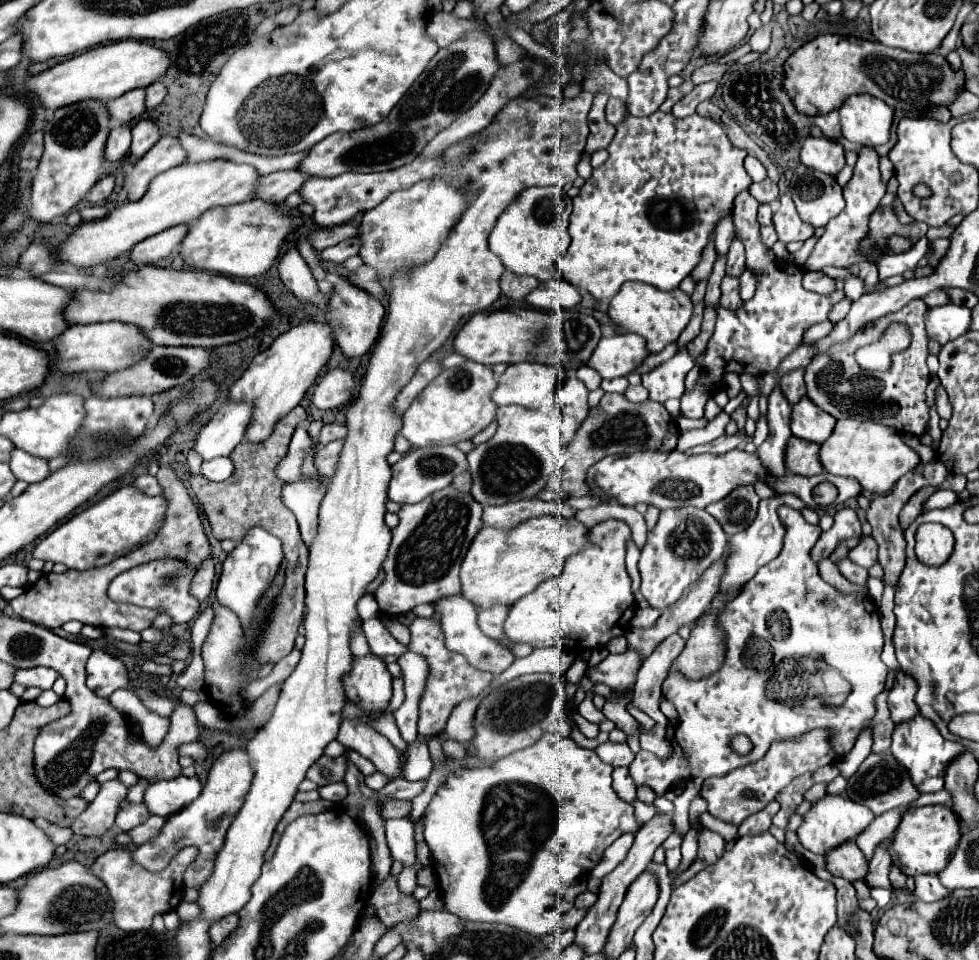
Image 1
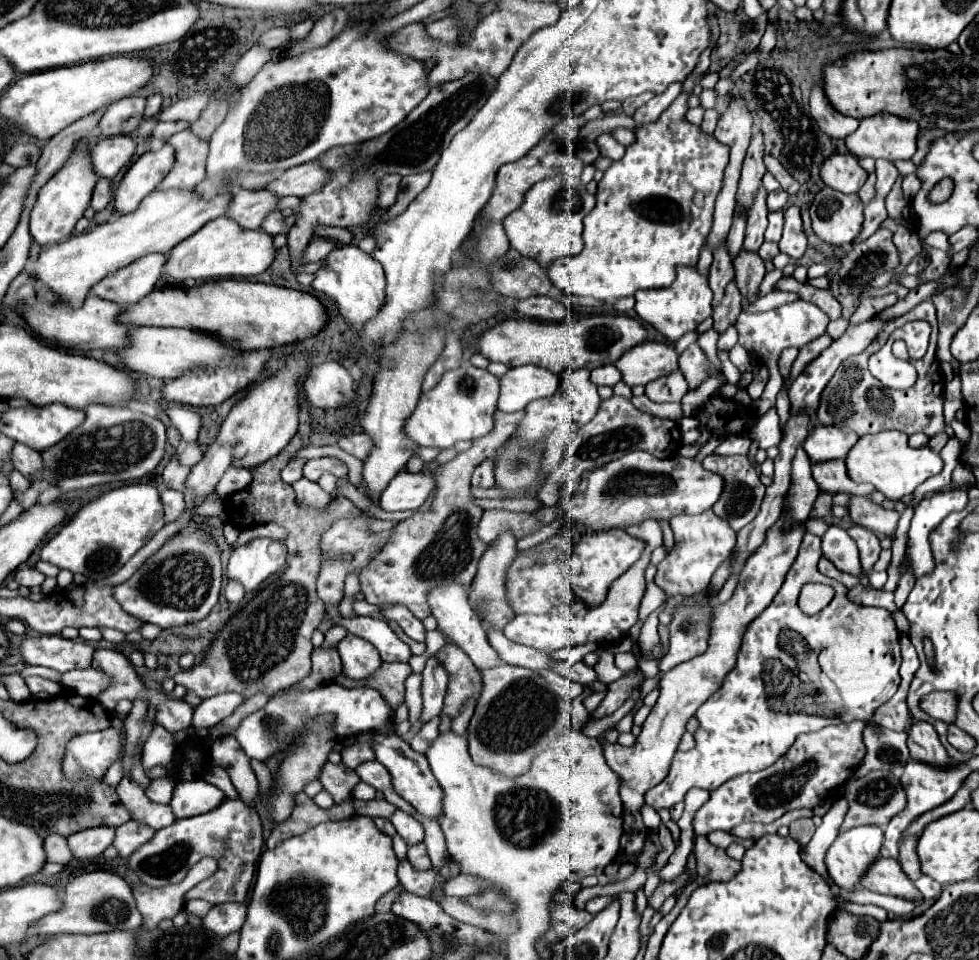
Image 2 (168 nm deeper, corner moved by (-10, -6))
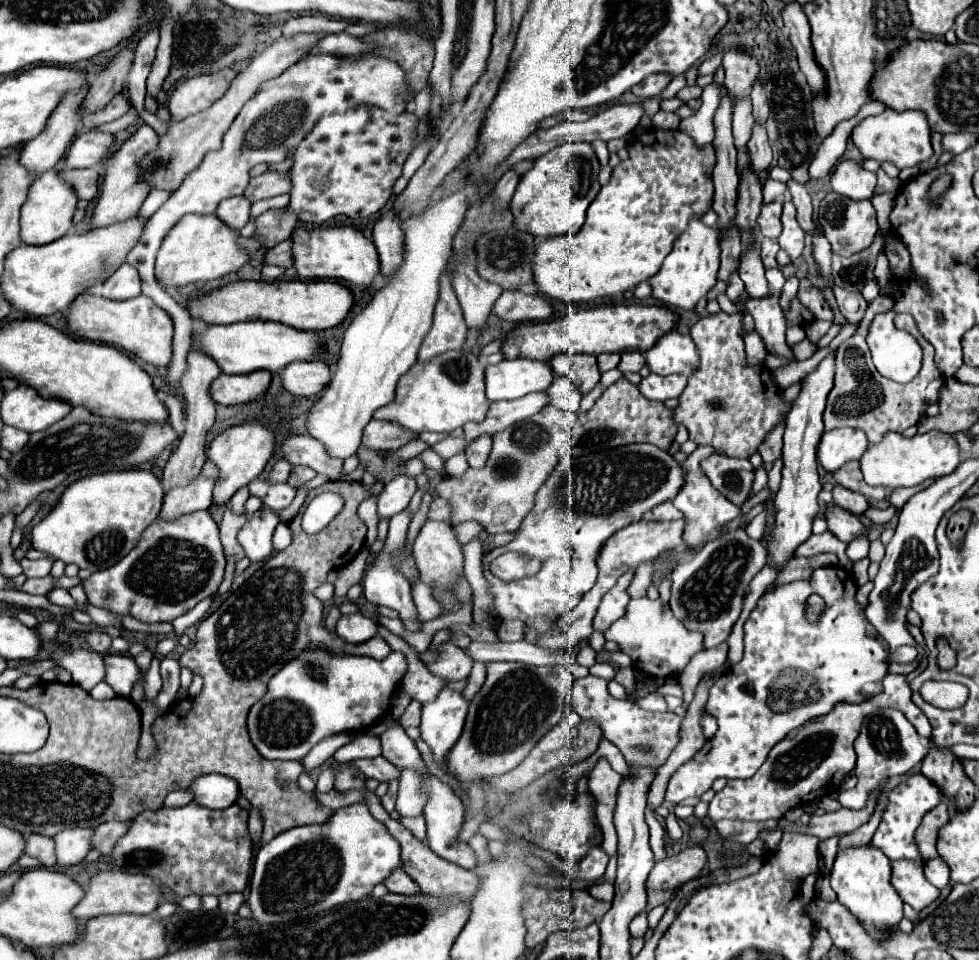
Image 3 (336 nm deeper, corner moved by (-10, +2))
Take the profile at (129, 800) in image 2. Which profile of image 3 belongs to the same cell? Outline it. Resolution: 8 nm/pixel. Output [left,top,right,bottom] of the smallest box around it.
[165,790,191,808]

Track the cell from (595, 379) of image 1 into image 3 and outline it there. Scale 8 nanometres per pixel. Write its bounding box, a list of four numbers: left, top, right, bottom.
[597,354,619,372]

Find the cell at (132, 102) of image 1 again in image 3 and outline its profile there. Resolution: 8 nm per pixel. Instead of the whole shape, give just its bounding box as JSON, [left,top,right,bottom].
[83,94,131,130]

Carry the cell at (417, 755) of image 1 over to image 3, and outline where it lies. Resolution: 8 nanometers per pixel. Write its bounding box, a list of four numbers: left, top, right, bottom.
[379,628,445,704]

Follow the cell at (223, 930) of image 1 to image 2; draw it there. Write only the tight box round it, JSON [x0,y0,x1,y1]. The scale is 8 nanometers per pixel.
[203,902,247,938]

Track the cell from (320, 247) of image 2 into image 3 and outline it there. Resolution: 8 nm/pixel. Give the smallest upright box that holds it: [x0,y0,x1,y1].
[265,240,293,268]

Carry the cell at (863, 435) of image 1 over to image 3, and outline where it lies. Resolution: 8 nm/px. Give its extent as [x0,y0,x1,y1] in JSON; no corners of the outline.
[861,432,959,490]

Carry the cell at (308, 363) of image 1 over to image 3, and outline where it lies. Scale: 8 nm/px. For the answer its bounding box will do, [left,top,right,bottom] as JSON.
[207,420,277,506]

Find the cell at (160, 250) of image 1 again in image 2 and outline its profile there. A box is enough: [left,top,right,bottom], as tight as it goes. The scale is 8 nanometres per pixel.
[93,254,167,306]

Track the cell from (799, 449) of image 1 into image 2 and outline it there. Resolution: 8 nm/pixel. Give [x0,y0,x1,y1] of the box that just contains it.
[813,460,875,496]

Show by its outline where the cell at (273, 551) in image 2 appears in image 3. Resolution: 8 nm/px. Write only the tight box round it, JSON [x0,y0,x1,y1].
[237,508,279,562]

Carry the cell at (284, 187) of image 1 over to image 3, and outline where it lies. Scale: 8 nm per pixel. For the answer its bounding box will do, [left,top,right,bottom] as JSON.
[217,196,251,230]

